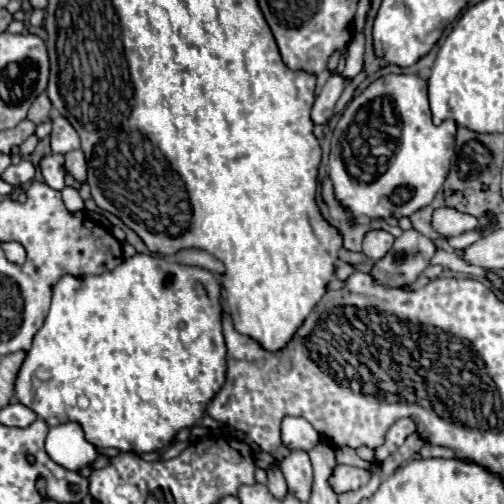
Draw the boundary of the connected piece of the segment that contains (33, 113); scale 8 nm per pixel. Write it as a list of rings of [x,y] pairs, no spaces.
[[[40,93],[40,95],[34,99],[34,103],[32,103],[30,111],[28,111],[28,119],[30,119],[32,123],[36,123],[36,125],[42,123],[42,121],[48,121],[50,109],[52,109],[52,103],[50,103],[48,95],[46,95],[46,93]]]

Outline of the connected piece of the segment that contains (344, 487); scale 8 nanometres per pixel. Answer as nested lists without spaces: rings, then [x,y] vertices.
[[[336,465],[330,479],[328,479],[328,483],[330,483],[330,487],[336,495],[342,495],[342,493],[364,487],[368,483],[368,479],[370,479],[370,473],[364,471],[364,469],[356,469],[356,467],[338,469],[338,465]]]

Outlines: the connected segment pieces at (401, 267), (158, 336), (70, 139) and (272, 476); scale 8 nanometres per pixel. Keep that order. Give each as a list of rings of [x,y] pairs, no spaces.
[[[414,229],[404,231],[392,245],[392,249],[374,261],[370,277],[384,287],[412,285],[418,275],[430,265],[436,247],[434,243]]]
[[[136,253],[134,257],[128,257],[116,269],[106,271],[102,275],[84,275],[84,277],[64,275],[54,287],[54,297],[52,297],[52,307],[48,311],[48,317],[46,317],[42,329],[34,335],[32,349],[26,353],[26,359],[20,367],[20,373],[16,379],[18,401],[22,405],[30,407],[50,427],[76,419],[84,427],[84,433],[88,435],[88,439],[92,439],[92,443],[96,443],[96,447],[100,447],[100,449],[116,447],[120,451],[142,451],[142,453],[164,449],[180,429],[192,427],[202,419],[202,415],[206,413],[206,405],[212,401],[212,397],[224,385],[226,343],[222,337],[224,309],[222,309],[220,291],[222,291],[220,281],[212,271],[202,269],[202,267],[190,267],[190,265],[170,261],[170,259],[158,257],[158,255],[144,255],[144,253]]]
[[[56,115],[52,121],[52,133],[50,133],[50,145],[54,153],[68,153],[80,147],[80,137],[76,135],[74,127],[64,119],[62,115]]]
[[[276,465],[268,469],[268,491],[270,491],[276,499],[284,499],[286,493],[288,493],[284,475],[282,475],[282,471],[280,471]]]

